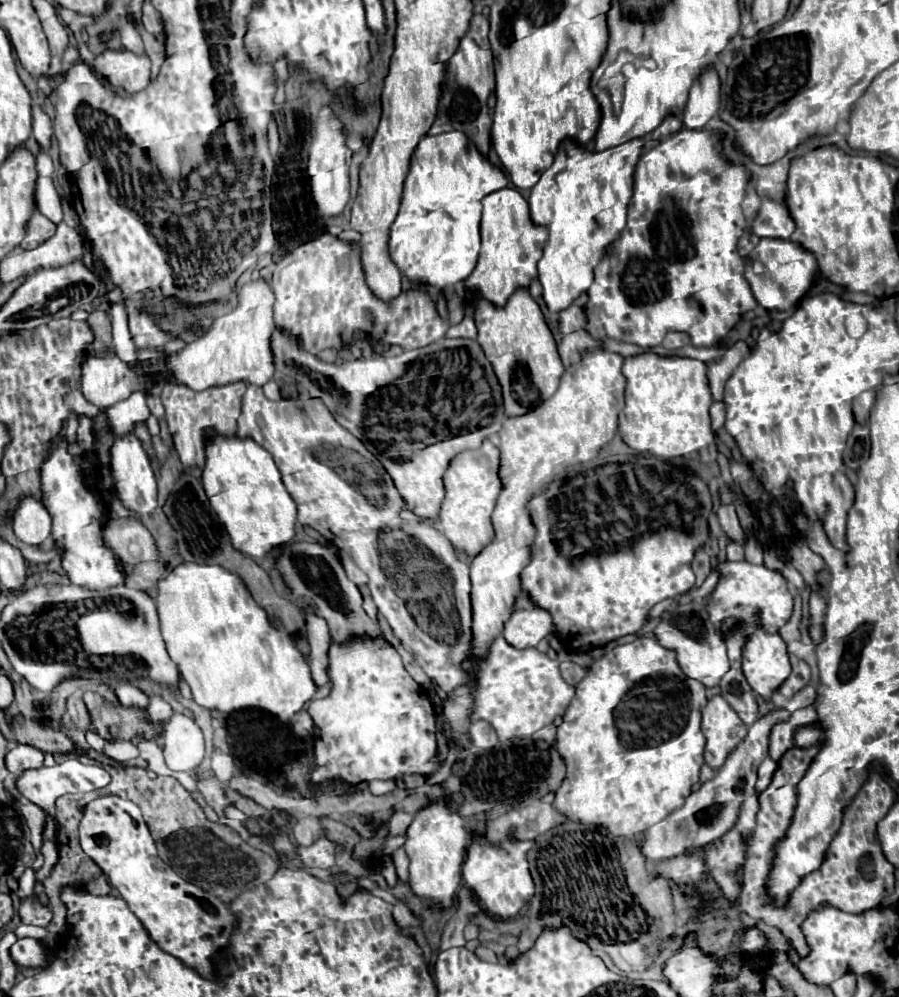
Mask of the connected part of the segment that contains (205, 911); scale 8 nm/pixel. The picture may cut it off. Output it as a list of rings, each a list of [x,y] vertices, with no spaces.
[[[116,795],[94,799],[84,807],[78,825],[84,853],[102,869],[110,885],[122,895],[130,911],[142,921],[150,937],[170,955],[204,977],[212,977],[212,955],[228,945],[236,919],[226,903],[180,879],[168,863],[158,857],[156,843],[142,819],[140,807]]]

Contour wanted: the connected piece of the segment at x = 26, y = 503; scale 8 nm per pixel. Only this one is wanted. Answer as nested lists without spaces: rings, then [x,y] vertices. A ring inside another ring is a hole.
[[[20,499],[12,513],[12,529],[20,541],[28,545],[40,545],[50,535],[50,527],[52,519],[38,499]]]

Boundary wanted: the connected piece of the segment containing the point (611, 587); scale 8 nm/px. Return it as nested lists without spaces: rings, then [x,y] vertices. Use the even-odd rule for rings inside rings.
[[[554,479],[544,493],[530,501],[528,509],[538,533],[532,543],[532,561],[522,571],[522,589],[530,593],[538,607],[550,611],[554,631],[570,651],[588,651],[590,647],[636,633],[646,623],[650,607],[694,587],[694,571],[690,563],[694,551],[708,539],[712,497],[704,479],[700,479],[692,491],[704,499],[704,503],[700,503],[704,515],[700,515],[700,527],[696,527],[696,531],[664,527],[664,531],[656,531],[656,535],[632,543],[628,551],[612,551],[612,555],[580,555],[580,559],[564,559],[560,547],[556,547],[556,539],[552,539],[552,523],[556,523],[556,507],[552,507],[552,499],[564,495],[564,479]]]

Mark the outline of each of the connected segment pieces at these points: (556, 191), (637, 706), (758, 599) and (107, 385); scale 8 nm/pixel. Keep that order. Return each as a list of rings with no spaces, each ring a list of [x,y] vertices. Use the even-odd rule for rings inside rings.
[[[564,139],[558,155],[550,169],[540,175],[540,181],[532,187],[530,193],[530,213],[536,225],[548,227],[548,241],[544,255],[538,261],[538,279],[544,287],[544,301],[552,313],[566,309],[580,293],[584,293],[594,281],[594,267],[604,257],[606,247],[620,235],[626,225],[626,207],[632,197],[634,169],[642,155],[644,139],[632,139],[622,145],[610,147],[606,151],[588,151],[574,139]]]
[[[638,637],[632,643],[620,645],[616,649],[612,649],[610,653],[606,653],[604,657],[596,659],[588,671],[586,677],[576,685],[576,695],[572,699],[572,703],[568,705],[568,711],[564,713],[564,721],[558,727],[558,737],[556,737],[556,749],[560,753],[560,757],[566,763],[566,777],[560,785],[560,789],[554,795],[552,807],[562,813],[566,819],[570,821],[580,821],[580,823],[588,823],[588,825],[600,825],[606,827],[612,835],[620,835],[626,839],[638,839],[638,833],[642,833],[646,827],[662,821],[664,817],[668,817],[674,809],[684,805],[684,799],[692,793],[692,785],[698,783],[698,775],[700,775],[700,767],[704,765],[704,745],[706,739],[700,731],[700,709],[706,703],[706,689],[702,683],[686,677],[682,673],[682,669],[678,667],[674,653],[660,647],[654,639],[650,637]]]
[[[722,551],[718,555],[718,569],[722,573],[720,583],[718,583],[716,591],[706,599],[710,621],[714,623],[716,629],[720,627],[722,619],[736,617],[750,627],[762,627],[764,625],[766,631],[774,633],[790,619],[792,595],[788,591],[786,579],[778,571],[766,569],[764,565],[752,565],[746,561],[728,563],[728,561],[724,561]],[[756,609],[760,609],[760,613],[756,613]]]
[[[110,353],[110,357],[86,357],[82,363],[80,383],[84,397],[100,409],[128,399],[136,389],[148,389],[148,379],[140,363],[136,371],[130,371],[116,353]]]

